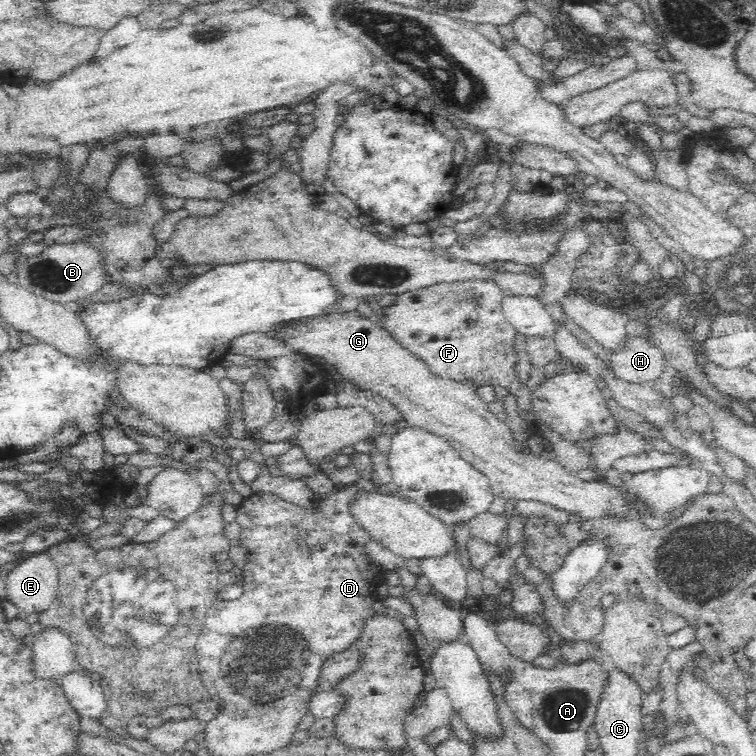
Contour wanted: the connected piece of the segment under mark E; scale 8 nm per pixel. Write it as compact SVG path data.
M45 553L25 556L22 562L6 574L5 599L24 614L42 614L55 605L60 588L60 575L55 562Z

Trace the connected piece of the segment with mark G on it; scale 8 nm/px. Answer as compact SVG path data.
M352 310L350 312L335 312L330 315L322 315L319 317L308 317L301 319L292 319L290 321L281 322L277 327L274 327L270 332L268 332L275 340L280 341L284 346L291 348L293 352L302 353L310 356L320 356L320 358L324 358L328 365L332 365L334 368L338 368L340 370L340 374L344 374L344 378L350 378L350 380L356 383L356 386L360 390L371 391L376 395L380 395L385 399L388 399L396 408L404 415L404 420L408 422L410 427L418 427L432 434L438 435L440 438L446 439L451 446L461 454L461 458L466 462L469 462L476 470L480 470L482 474L485 474L488 477L489 483L491 484L491 489L496 497L503 497L504 499L516 499L516 500L535 500L536 502L543 502L548 505L556 506L560 510L564 510L564 512L568 512L568 514L576 514L576 516L580 516L582 520L592 520L592 518L596 518L596 520L600 518L606 518L606 516L611 516L612 518L621 518L623 521L627 519L636 518L640 521L650 524L661 523L661 517L657 516L660 511L651 507L646 501L642 501L642 497L638 495L638 493L634 493L634 491L628 491L628 487L623 486L619 488L618 486L612 486L610 482L600 481L598 479L594 479L590 482L588 480L581 480L577 473L573 473L569 471L558 459L552 458L552 456L545 456L544 454L535 454L534 452L528 452L528 450L524 450L524 446L522 443L514 438L514 434L512 434L512 430L506 424L506 421L503 422L501 419L498 419L489 409L488 403L482 401L480 396L478 395L478 385L472 381L457 381L450 379L443 379L437 377L428 364L422 361L416 353L412 352L410 349L404 347L402 343L400 343L400 339L396 338L396 335L392 335L390 331L386 331L386 327L382 327L380 323L374 322L374 320L370 320L370 318L364 318L362 314L356 310Z

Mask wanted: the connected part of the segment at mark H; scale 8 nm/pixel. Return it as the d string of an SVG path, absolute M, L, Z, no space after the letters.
M629 337L626 345L610 353L610 366L619 379L634 384L650 384L668 366L666 354L646 337Z

